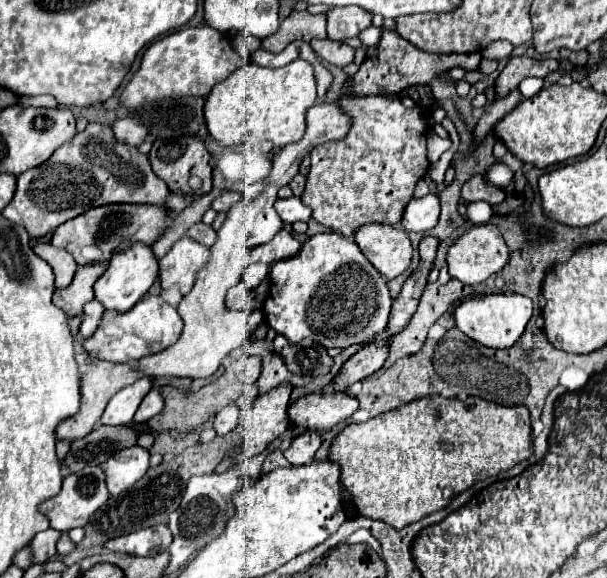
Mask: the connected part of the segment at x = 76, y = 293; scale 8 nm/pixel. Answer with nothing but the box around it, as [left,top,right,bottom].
[54,264,106,316]

